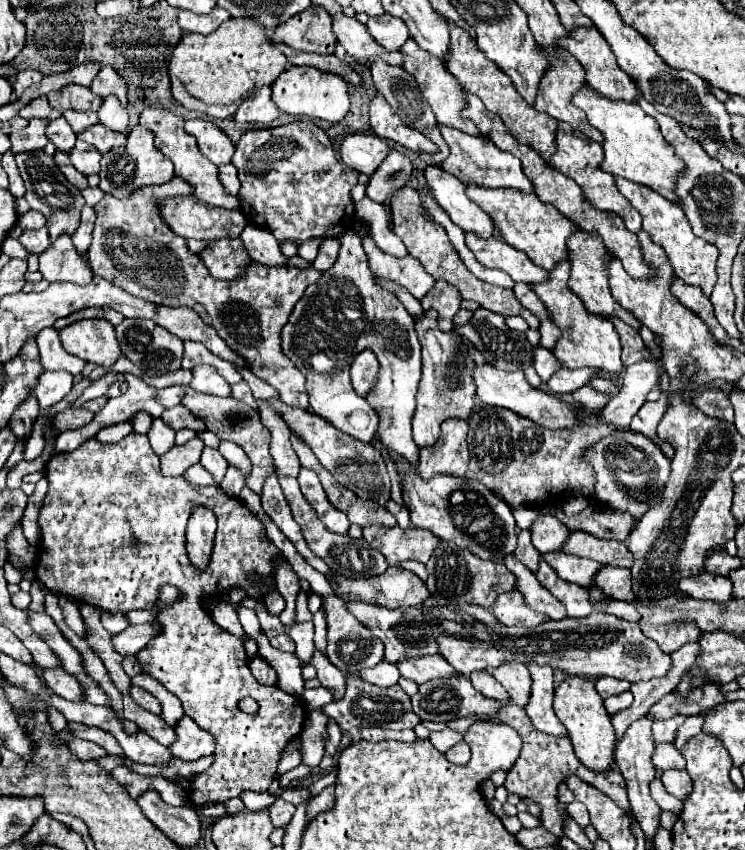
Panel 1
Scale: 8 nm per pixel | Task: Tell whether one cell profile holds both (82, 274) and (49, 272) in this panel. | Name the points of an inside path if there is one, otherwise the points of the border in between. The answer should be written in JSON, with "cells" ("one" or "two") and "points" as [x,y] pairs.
{"cells":"one","points":[[51,274]]}

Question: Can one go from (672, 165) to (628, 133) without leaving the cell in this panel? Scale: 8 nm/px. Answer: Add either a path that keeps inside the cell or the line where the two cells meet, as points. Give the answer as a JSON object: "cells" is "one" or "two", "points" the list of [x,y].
{"cells":"one","points":[[643,145]]}

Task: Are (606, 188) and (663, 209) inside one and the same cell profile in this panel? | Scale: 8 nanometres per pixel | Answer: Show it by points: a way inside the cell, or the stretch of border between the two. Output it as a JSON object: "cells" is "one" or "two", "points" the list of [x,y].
{"cells":"two","points":[[616,177],[618,190],[632,203],[632,206],[638,210],[642,217],[642,231]]}

